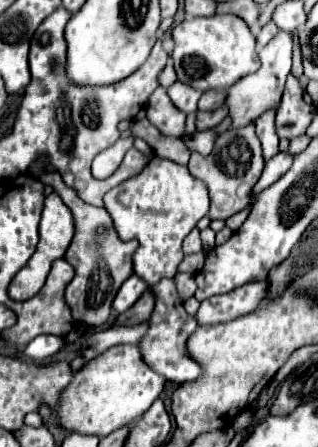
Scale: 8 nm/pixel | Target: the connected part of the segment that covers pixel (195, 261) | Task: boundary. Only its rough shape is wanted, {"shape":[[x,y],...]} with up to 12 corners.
{"shape":[[204,251],[186,255],[178,273],[198,273],[202,269]]}

